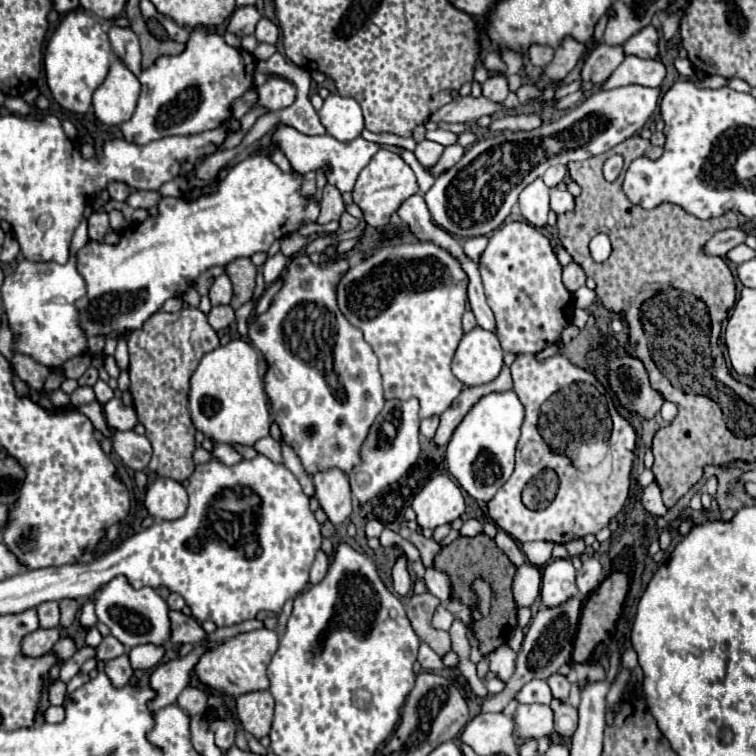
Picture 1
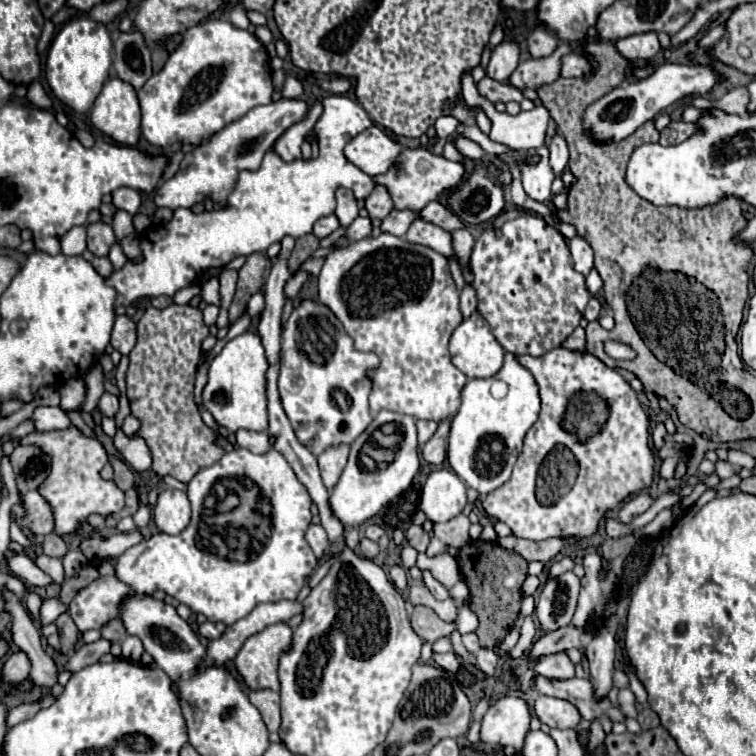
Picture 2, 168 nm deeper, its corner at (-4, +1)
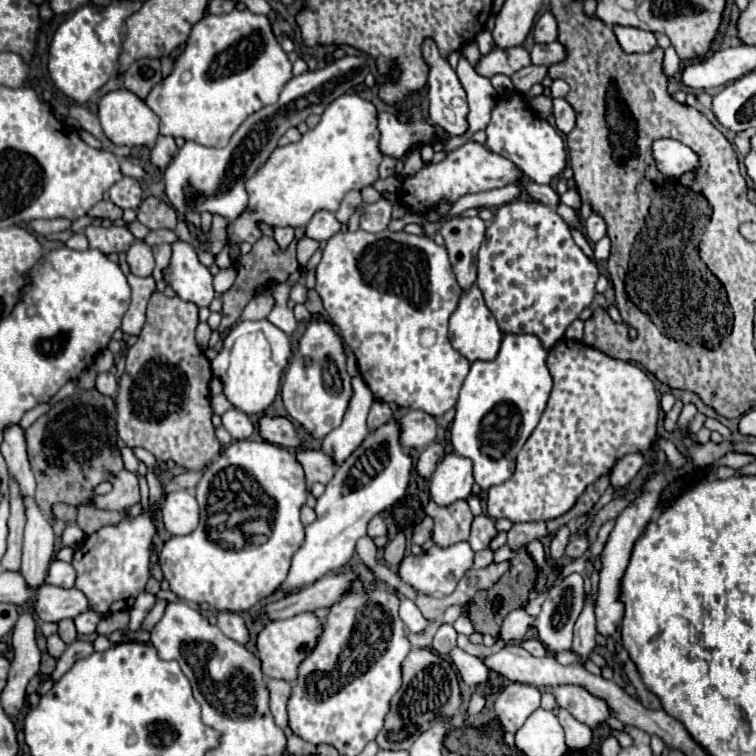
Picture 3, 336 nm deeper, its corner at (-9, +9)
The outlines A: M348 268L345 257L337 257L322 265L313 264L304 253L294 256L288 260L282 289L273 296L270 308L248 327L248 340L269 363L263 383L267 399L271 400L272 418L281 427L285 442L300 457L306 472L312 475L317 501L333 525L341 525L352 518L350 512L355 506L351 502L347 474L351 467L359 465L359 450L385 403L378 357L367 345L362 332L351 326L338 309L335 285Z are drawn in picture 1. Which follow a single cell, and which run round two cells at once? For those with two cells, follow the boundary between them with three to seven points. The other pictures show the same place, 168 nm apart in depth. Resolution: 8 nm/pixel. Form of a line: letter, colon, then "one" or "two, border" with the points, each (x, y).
A: two, border (346, 474), (341, 469), (330, 466), (312, 475)

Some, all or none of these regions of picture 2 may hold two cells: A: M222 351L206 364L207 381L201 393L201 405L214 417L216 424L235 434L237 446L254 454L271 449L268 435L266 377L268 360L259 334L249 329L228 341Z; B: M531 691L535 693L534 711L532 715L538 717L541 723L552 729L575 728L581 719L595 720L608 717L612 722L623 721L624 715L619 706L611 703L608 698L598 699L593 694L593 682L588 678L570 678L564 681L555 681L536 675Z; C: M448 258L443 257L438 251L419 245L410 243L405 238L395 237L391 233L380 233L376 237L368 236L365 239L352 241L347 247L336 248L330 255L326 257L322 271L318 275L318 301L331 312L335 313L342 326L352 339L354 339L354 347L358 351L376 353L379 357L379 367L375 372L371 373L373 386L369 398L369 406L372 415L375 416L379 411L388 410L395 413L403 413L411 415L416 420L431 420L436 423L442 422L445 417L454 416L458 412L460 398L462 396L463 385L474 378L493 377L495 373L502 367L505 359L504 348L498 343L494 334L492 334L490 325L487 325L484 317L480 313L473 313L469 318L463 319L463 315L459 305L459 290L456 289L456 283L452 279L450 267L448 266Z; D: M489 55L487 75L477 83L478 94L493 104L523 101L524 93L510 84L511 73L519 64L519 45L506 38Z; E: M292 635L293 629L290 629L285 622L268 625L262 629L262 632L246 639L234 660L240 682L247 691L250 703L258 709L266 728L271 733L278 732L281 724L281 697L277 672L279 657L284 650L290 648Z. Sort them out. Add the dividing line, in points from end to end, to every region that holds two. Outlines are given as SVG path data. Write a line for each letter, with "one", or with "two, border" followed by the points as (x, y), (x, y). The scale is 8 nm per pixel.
A: two, border (266, 431), (239, 428), (234, 433)
B: two, border (536, 694), (547, 694), (567, 700), (579, 712), (581, 718)
C: two, border (463, 319), (453, 329), (449, 337), (448, 351), (451, 362), (469, 379)
D: two, border (486, 76), (498, 81), (509, 84)
E: two, border (247, 691), (249, 689), (271, 688), (278, 692)

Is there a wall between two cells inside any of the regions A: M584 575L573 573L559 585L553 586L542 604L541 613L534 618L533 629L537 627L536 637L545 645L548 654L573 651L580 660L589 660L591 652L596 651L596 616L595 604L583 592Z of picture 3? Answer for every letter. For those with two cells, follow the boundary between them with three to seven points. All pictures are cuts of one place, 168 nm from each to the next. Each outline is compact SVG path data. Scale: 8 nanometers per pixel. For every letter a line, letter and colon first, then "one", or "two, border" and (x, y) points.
A: two, border (585, 598), (582, 609), (573, 625), (570, 650)

